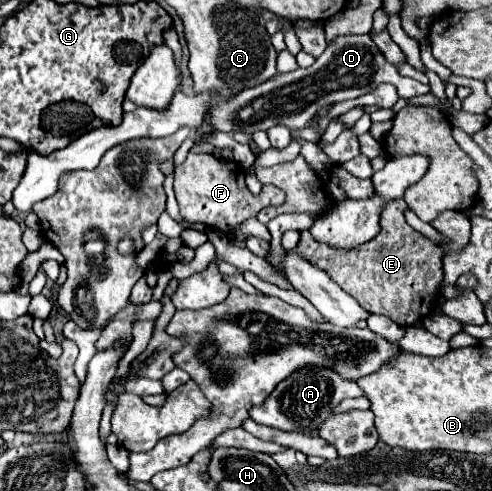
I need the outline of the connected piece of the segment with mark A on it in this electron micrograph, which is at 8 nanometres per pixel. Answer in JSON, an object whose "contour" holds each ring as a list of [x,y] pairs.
{"contour":[[[304,366],[298,372],[292,372],[286,380],[282,380],[260,406],[252,406],[250,418],[254,418],[258,424],[272,426],[278,430],[308,432],[308,430],[318,430],[318,426],[332,414],[332,410],[344,398],[360,396],[364,396],[364,392],[362,388],[358,388],[356,380],[348,380],[330,368],[306,368]]]}

